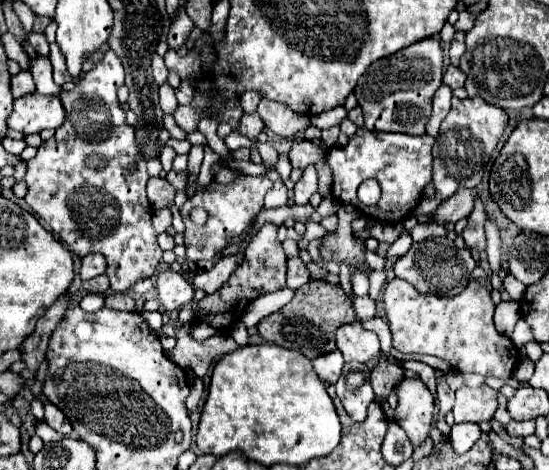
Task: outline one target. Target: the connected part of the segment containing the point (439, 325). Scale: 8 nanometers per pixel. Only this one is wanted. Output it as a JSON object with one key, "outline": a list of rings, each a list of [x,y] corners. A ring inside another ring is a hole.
{"outline":[[[403,279],[385,285],[385,315],[393,333],[393,347],[401,353],[427,353],[451,363],[457,371],[493,375],[509,379],[519,361],[519,349],[513,341],[497,333],[493,325],[493,301],[485,285],[471,281],[455,297],[435,297],[415,291]]]}

